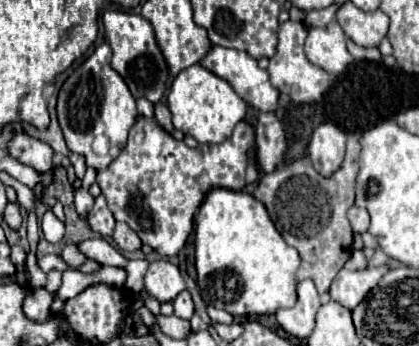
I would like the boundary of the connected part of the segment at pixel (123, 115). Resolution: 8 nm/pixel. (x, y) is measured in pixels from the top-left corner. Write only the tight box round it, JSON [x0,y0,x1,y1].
[57,43,137,169]

